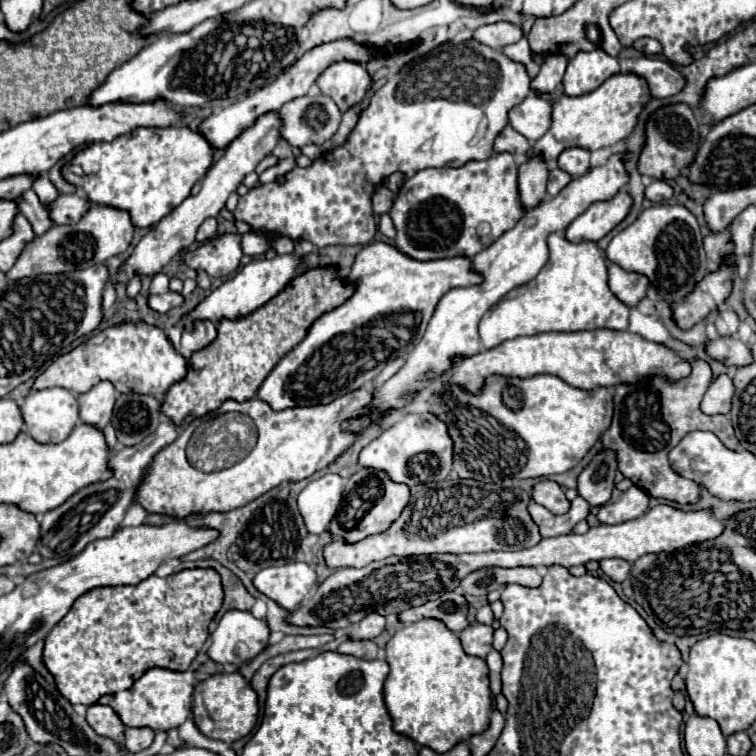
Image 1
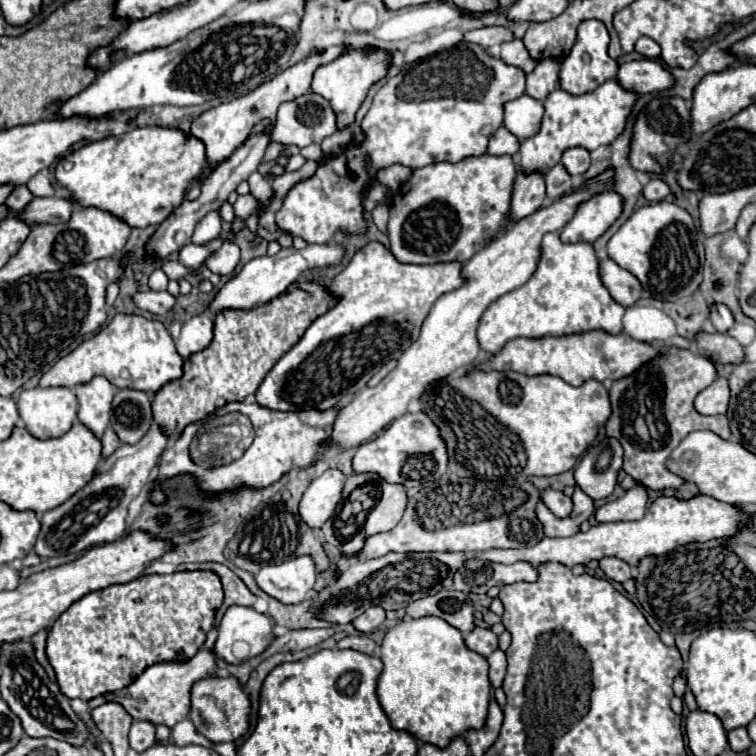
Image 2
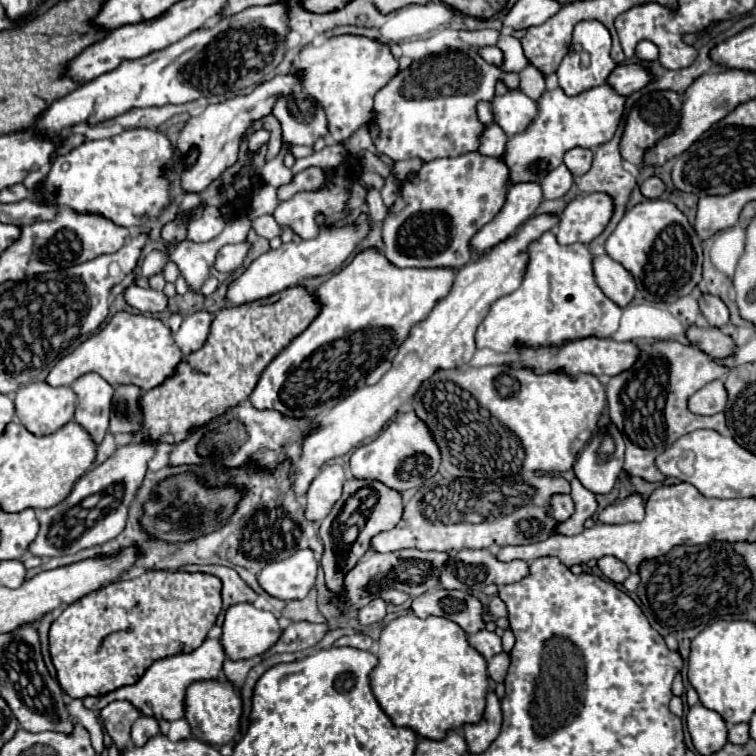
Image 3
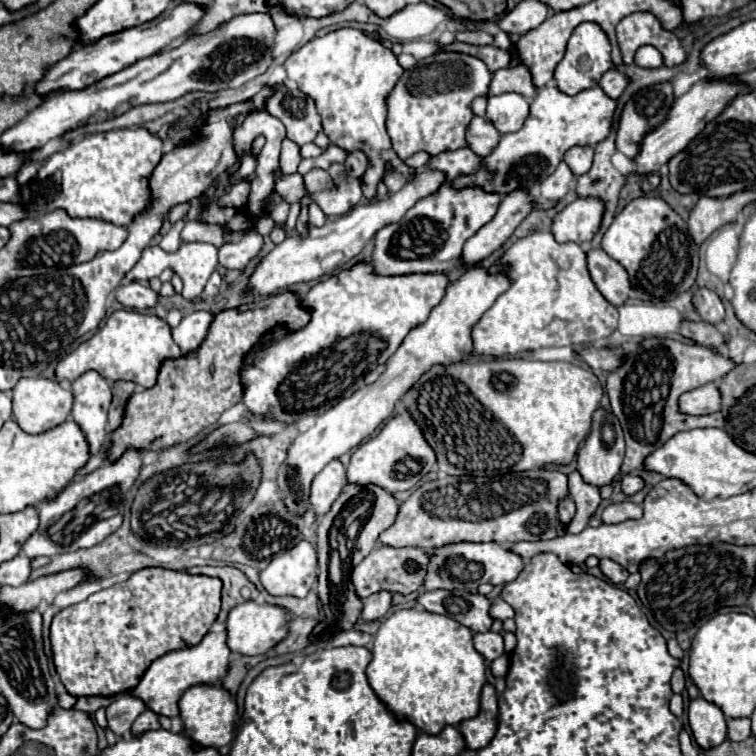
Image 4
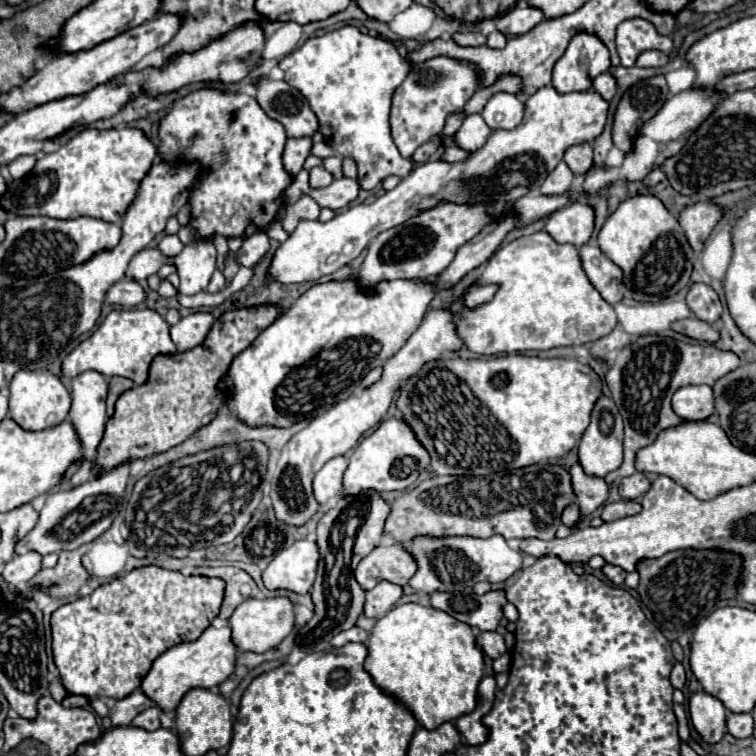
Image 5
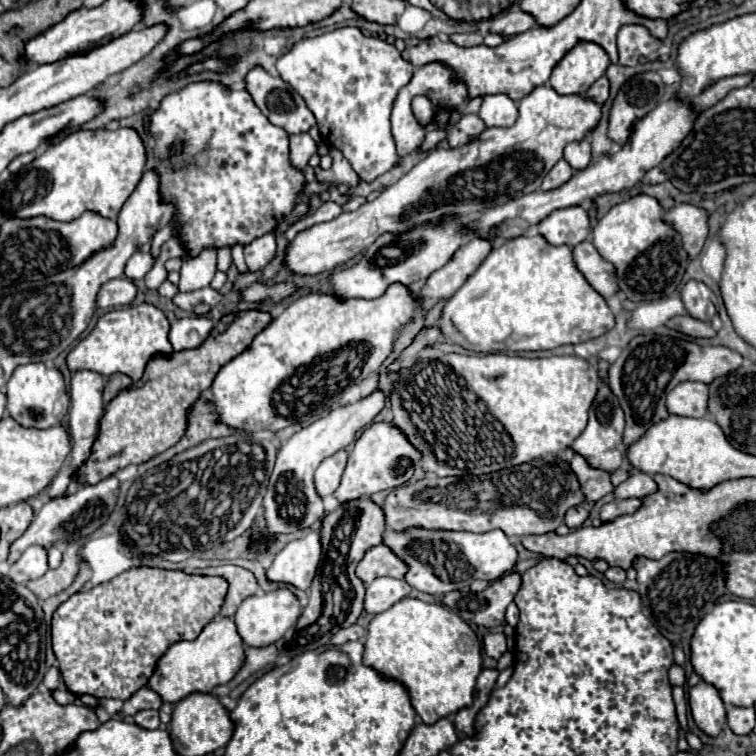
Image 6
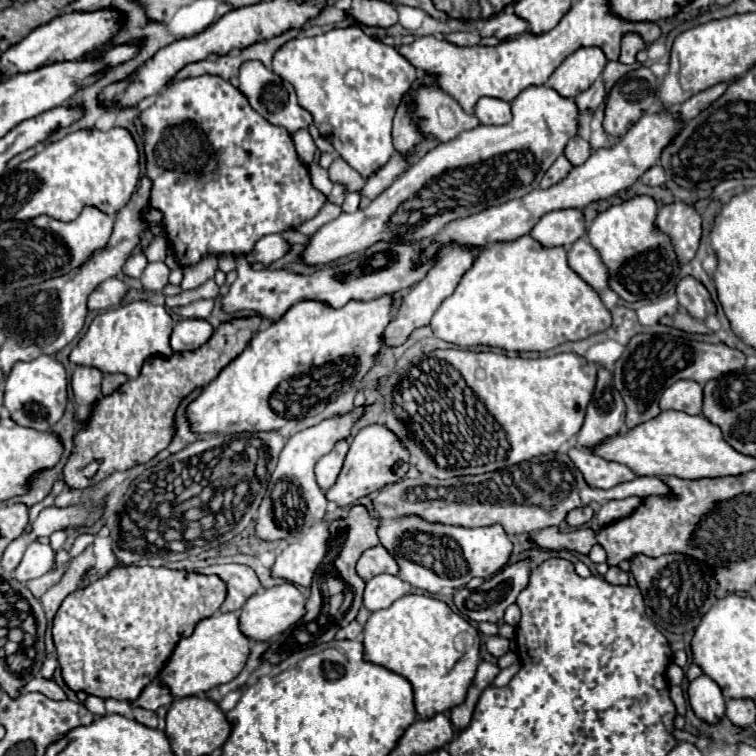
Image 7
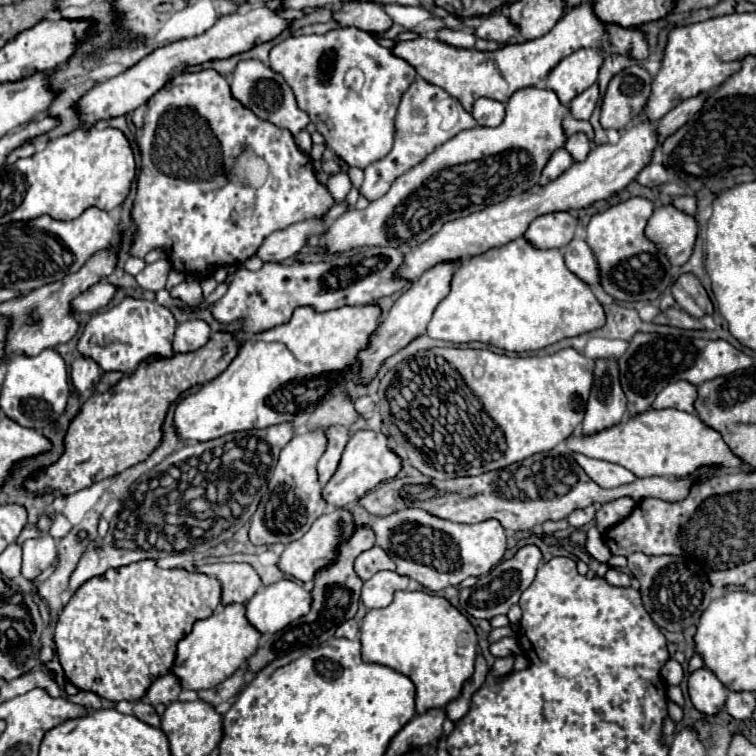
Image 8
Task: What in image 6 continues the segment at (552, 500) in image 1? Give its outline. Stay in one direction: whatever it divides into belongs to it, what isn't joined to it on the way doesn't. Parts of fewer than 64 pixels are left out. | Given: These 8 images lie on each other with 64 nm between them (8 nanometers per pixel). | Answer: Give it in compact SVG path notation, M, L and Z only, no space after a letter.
M580 504L580 506L574 506L574 508L570 508L566 512L564 522L566 522L568 528L578 528L578 526L582 526L586 522L588 516L590 516L590 506L588 504Z

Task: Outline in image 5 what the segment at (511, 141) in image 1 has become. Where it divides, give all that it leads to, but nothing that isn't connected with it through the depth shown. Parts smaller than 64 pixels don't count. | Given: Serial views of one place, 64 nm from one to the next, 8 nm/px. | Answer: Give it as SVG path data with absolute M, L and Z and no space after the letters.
M470 114L464 118L462 126L458 128L458 132L454 134L454 144L460 146L462 150L474 152L478 150L490 136L490 128L488 124L482 120L482 116L478 114Z

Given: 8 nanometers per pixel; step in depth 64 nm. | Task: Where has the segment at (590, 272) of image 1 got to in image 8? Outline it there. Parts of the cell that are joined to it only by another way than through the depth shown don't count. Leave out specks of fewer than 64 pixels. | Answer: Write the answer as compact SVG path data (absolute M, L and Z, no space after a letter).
M524 238L512 240L510 244L492 248L482 256L474 256L454 268L450 292L436 306L434 316L428 324L428 336L448 342L484 342L494 344L508 352L530 352L550 346L562 338L578 336L604 326L604 310L590 286L574 276L566 264L560 250L540 250L528 244Z

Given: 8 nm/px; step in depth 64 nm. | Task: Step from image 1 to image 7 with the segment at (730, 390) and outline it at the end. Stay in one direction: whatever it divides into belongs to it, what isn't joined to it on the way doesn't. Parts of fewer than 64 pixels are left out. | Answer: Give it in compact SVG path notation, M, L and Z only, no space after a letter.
M678 380L660 396L662 410L680 410L686 414L702 412L702 386L692 380Z

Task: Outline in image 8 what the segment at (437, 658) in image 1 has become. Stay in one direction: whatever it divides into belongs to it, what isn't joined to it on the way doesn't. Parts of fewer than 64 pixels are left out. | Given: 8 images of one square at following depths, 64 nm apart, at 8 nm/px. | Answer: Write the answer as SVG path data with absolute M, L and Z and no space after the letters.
M410 590L396 592L394 600L386 608L366 612L366 616L360 624L360 642L362 642L362 660L394 668L396 672L408 676L414 682L418 714L422 714L430 708L446 706L450 700L460 696L464 682L474 672L476 646L478 646L474 626L446 598L440 598L440 596L434 596L428 592L410 592Z

